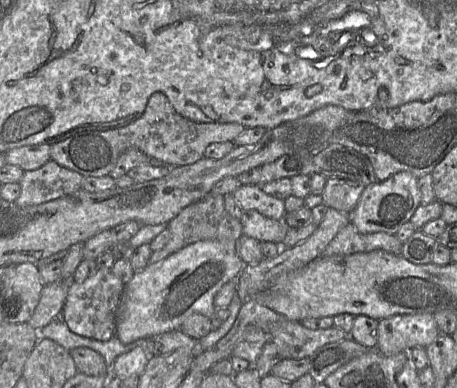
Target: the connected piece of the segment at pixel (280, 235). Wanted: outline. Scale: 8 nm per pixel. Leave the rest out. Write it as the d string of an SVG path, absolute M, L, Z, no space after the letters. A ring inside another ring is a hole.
M256 210L242 211L240 216L242 233L260 242L273 242L281 245L288 227L282 221L266 217Z

